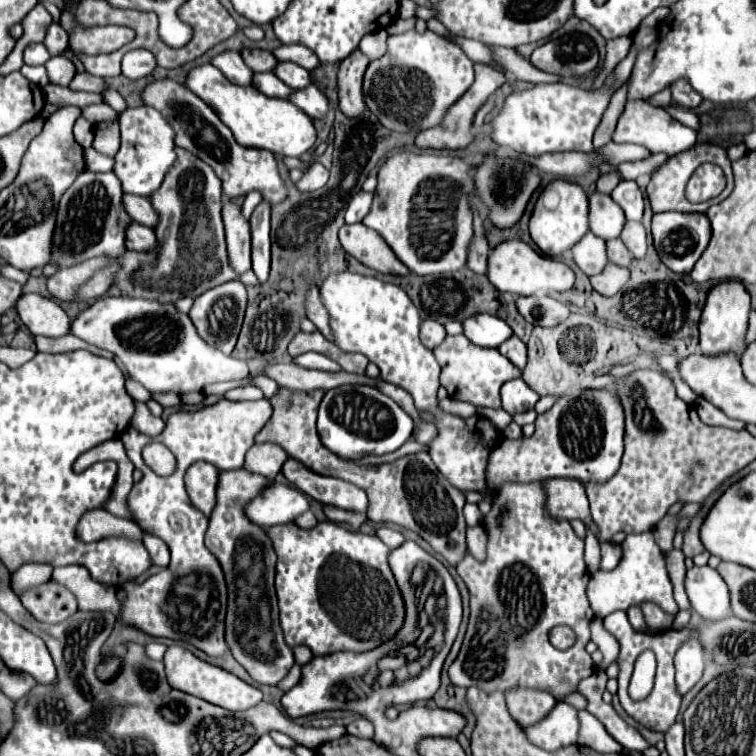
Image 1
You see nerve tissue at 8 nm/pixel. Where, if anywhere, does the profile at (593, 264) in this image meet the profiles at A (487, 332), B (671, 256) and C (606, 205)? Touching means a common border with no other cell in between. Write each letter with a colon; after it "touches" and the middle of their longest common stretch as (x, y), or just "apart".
A: apart
B: apart
C: touches (596, 235)

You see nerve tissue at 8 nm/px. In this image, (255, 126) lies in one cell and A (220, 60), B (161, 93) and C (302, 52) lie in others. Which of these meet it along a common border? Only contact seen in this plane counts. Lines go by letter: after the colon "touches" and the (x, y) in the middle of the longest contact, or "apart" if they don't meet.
A: touches (226, 77)
B: touches (216, 115)
C: apart

